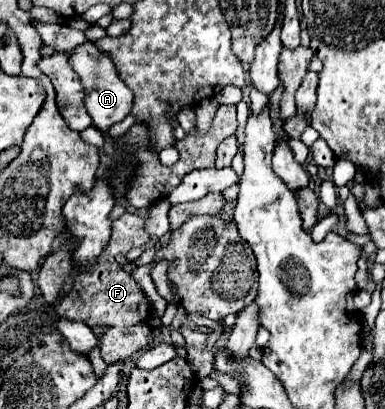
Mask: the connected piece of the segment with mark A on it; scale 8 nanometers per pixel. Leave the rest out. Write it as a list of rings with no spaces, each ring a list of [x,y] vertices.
[[[85,41],[77,47],[73,47],[67,55],[69,55],[71,69],[81,77],[81,85],[85,89],[85,107],[87,107],[87,113],[93,117],[93,125],[99,131],[107,131],[113,123],[123,121],[131,113],[133,93],[119,77],[111,57],[107,53],[103,53],[93,41]]]

